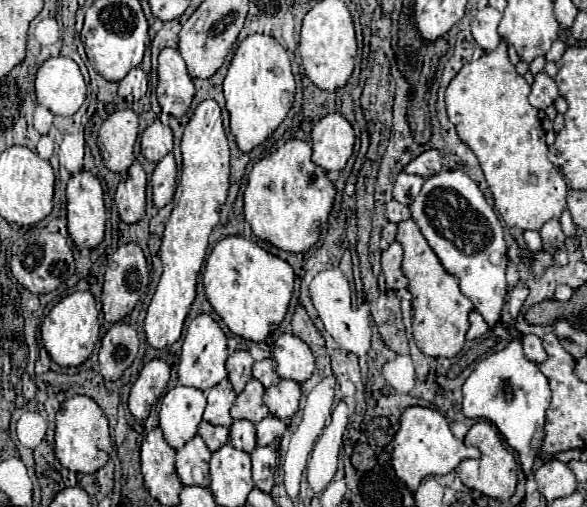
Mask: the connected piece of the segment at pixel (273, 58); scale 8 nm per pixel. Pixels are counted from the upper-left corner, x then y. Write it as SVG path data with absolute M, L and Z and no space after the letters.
M252 34L240 42L224 78L224 100L230 112L230 132L242 152L262 144L282 124L294 102L294 76L290 58L274 36Z

